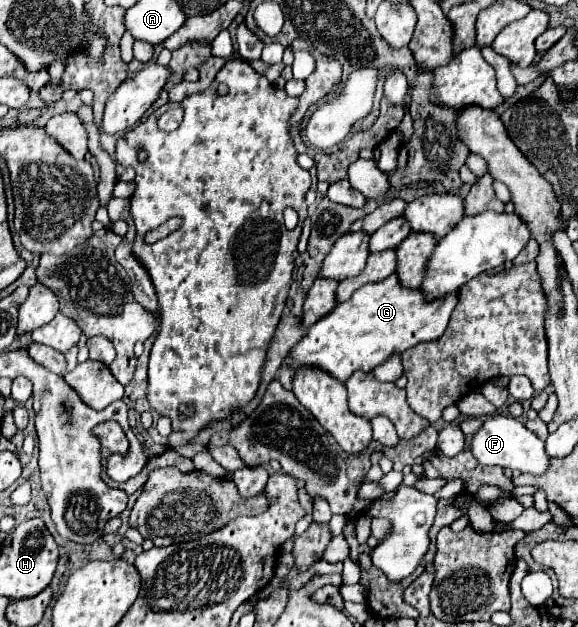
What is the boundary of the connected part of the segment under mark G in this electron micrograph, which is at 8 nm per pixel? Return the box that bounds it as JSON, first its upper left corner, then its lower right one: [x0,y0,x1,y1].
[284,275,458,383]

